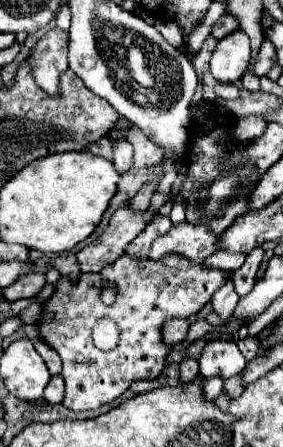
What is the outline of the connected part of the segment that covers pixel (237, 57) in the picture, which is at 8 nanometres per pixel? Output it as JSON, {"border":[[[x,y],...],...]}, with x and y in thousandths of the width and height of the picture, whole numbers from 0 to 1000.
{"border":[[[834,67],[770,89],[749,116],[742,157],[763,179],[792,188],[827,188],[869,161],[876,139],[883,139],[883,89],[869,72]]]}

